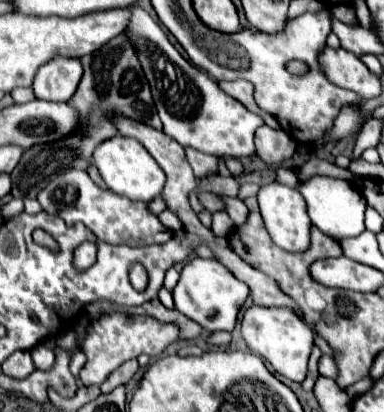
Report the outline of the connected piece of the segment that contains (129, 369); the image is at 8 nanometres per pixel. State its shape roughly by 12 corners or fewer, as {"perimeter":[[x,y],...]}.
{"perimeter":[[136,359],[122,363],[100,385],[102,393],[126,385],[136,371]]}

